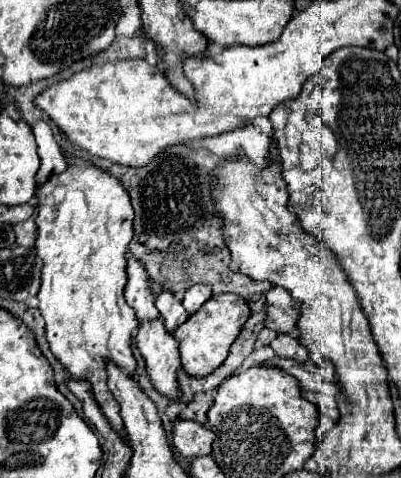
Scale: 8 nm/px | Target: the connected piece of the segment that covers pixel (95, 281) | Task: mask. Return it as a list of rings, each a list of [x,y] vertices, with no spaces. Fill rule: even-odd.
[[[67,158],[67,172],[51,176],[45,186],[39,188],[39,216],[37,216],[37,254],[43,260],[43,280],[39,298],[39,310],[45,318],[47,342],[53,356],[63,364],[73,380],[85,380],[91,386],[91,394],[99,404],[111,428],[127,442],[123,424],[119,422],[119,406],[115,406],[113,394],[107,388],[107,362],[119,366],[125,374],[135,376],[137,362],[131,352],[133,330],[137,328],[135,310],[127,306],[123,298],[123,288],[127,284],[125,264],[127,264],[127,244],[133,238],[133,208],[123,184],[107,174],[105,170],[91,166],[83,158]]]

